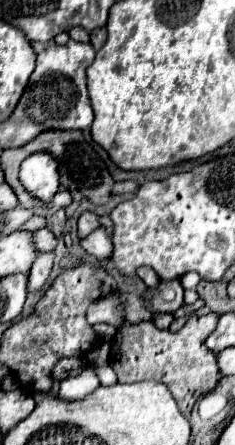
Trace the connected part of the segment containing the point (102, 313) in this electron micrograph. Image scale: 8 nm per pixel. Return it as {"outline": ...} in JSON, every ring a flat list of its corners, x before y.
{"outline":[[110,296,92,302,90,308,88,308,88,312,86,312,88,322,92,322,92,324,106,322,106,324,112,324,112,326,120,328,120,316,122,316,122,312,118,312,118,310,122,310,122,308,116,308,116,304,118,302,114,298,110,298]]}

